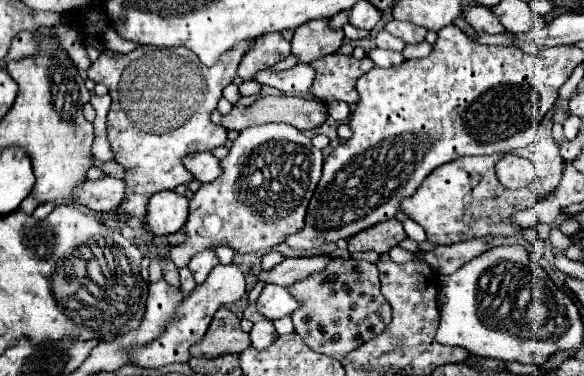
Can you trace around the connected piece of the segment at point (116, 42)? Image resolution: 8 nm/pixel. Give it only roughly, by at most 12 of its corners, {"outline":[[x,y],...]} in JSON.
{"outline":[[113,29],[105,33],[106,47],[129,53],[138,44],[123,39]]}

